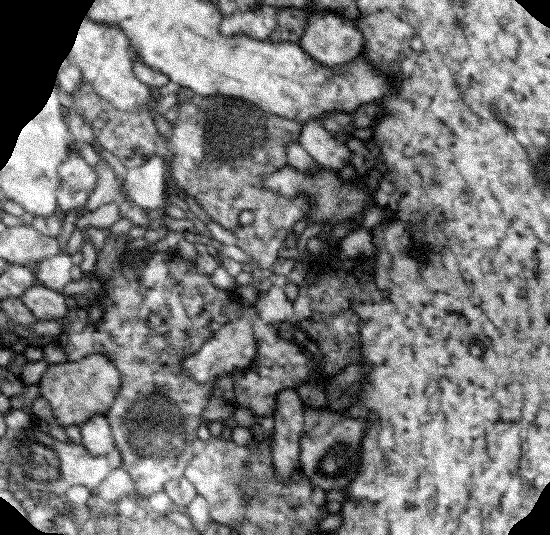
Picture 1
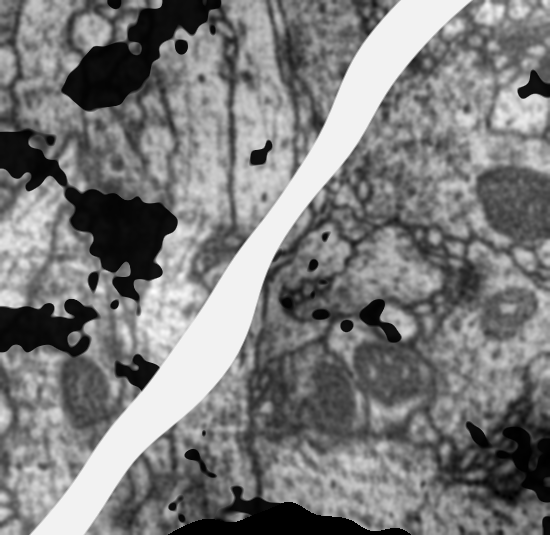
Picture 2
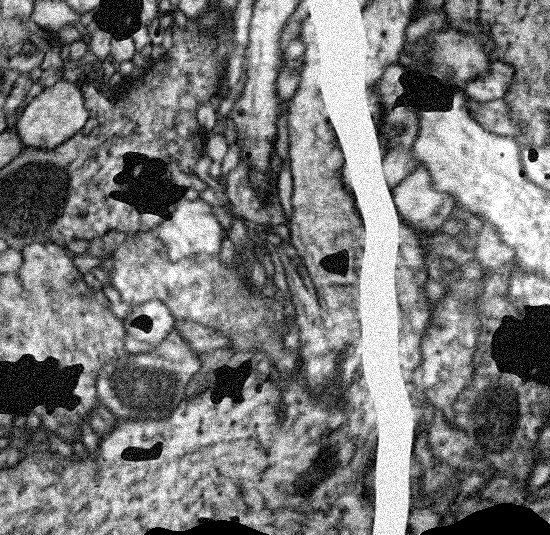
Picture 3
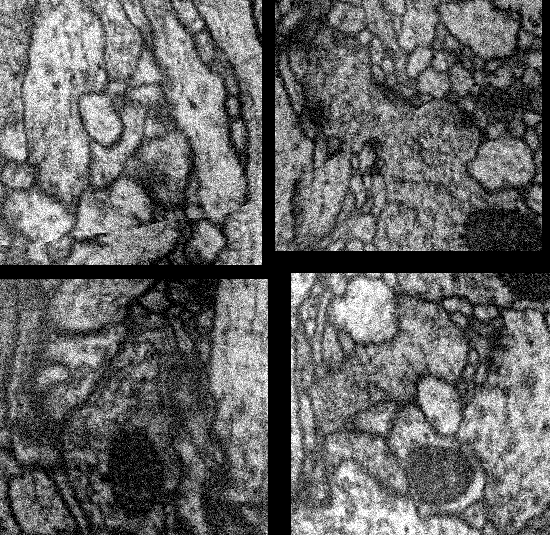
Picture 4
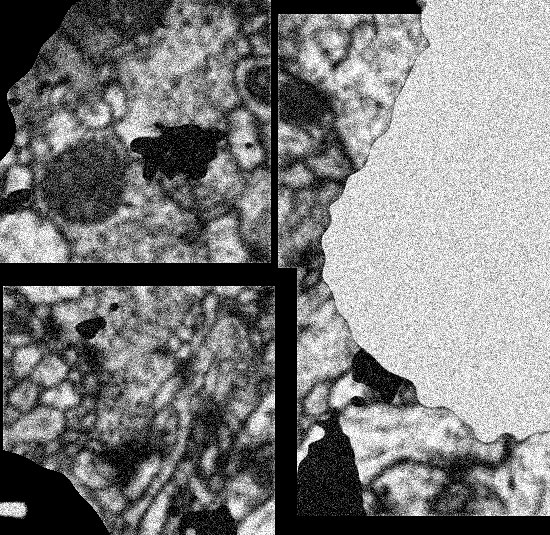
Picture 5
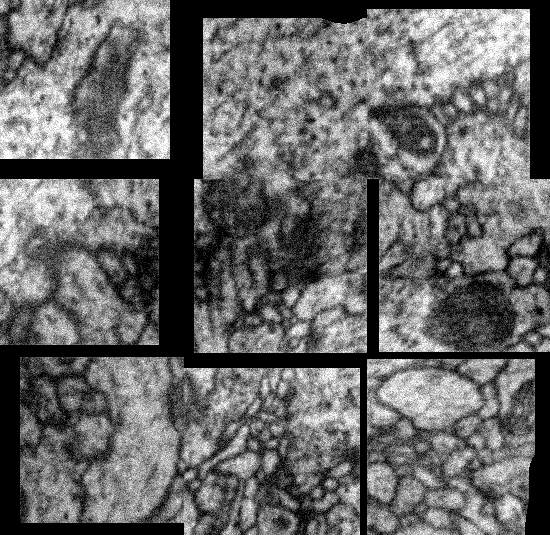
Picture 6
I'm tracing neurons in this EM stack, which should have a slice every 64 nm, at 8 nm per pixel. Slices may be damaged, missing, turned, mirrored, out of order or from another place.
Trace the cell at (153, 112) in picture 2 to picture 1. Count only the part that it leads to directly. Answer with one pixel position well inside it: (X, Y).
(296, 157)

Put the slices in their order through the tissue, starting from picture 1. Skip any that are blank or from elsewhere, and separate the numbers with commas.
1, 6, 5, 3, 4, 2

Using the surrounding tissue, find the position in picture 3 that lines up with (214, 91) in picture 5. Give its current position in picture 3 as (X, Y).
(87, 340)

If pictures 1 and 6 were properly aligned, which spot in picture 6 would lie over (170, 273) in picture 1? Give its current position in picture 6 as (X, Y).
(304, 410)

